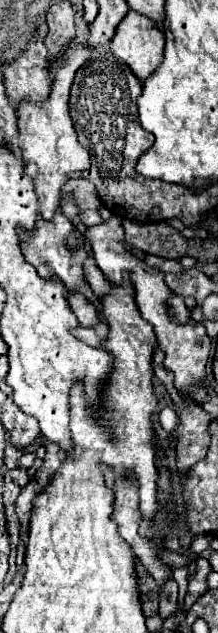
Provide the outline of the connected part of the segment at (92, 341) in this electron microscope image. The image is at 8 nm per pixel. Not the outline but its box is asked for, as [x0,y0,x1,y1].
[74,321,108,349]

